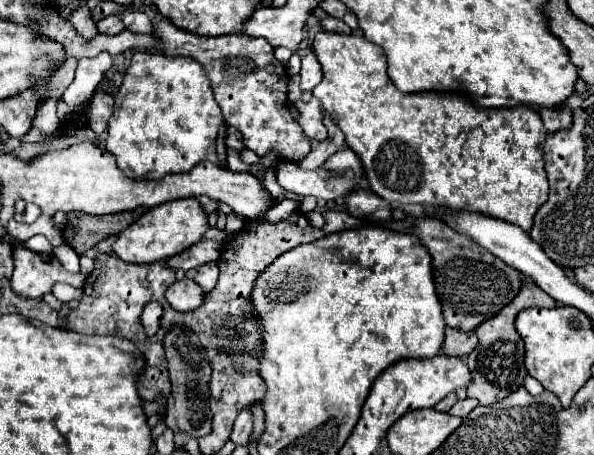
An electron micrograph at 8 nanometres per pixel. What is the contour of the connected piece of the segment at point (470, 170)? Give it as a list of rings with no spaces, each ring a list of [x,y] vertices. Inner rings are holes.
[[[320,32],[314,40],[314,52],[322,64],[324,70],[324,80],[312,90],[314,96],[320,100],[324,112],[328,112],[332,116],[332,120],[336,122],[336,126],[344,132],[346,136],[346,146],[350,150],[356,152],[356,156],[360,158],[362,166],[364,166],[364,176],[372,188],[374,194],[378,194],[380,198],[388,200],[390,204],[422,204],[422,206],[434,206],[434,208],[448,208],[448,210],[464,210],[464,212],[480,212],[484,216],[496,218],[496,220],[504,220],[510,224],[520,226],[524,232],[528,232],[532,228],[532,218],[538,212],[538,208],[548,200],[548,178],[546,178],[546,170],[544,170],[544,160],[542,160],[542,146],[544,140],[548,136],[542,118],[536,110],[532,110],[530,106],[518,106],[518,108],[510,108],[510,110],[484,110],[478,108],[470,102],[466,102],[462,96],[458,94],[402,94],[392,80],[386,76],[386,58],[384,52],[380,52],[382,48],[364,40],[364,36],[356,36],[356,34],[332,34],[332,32]]]

